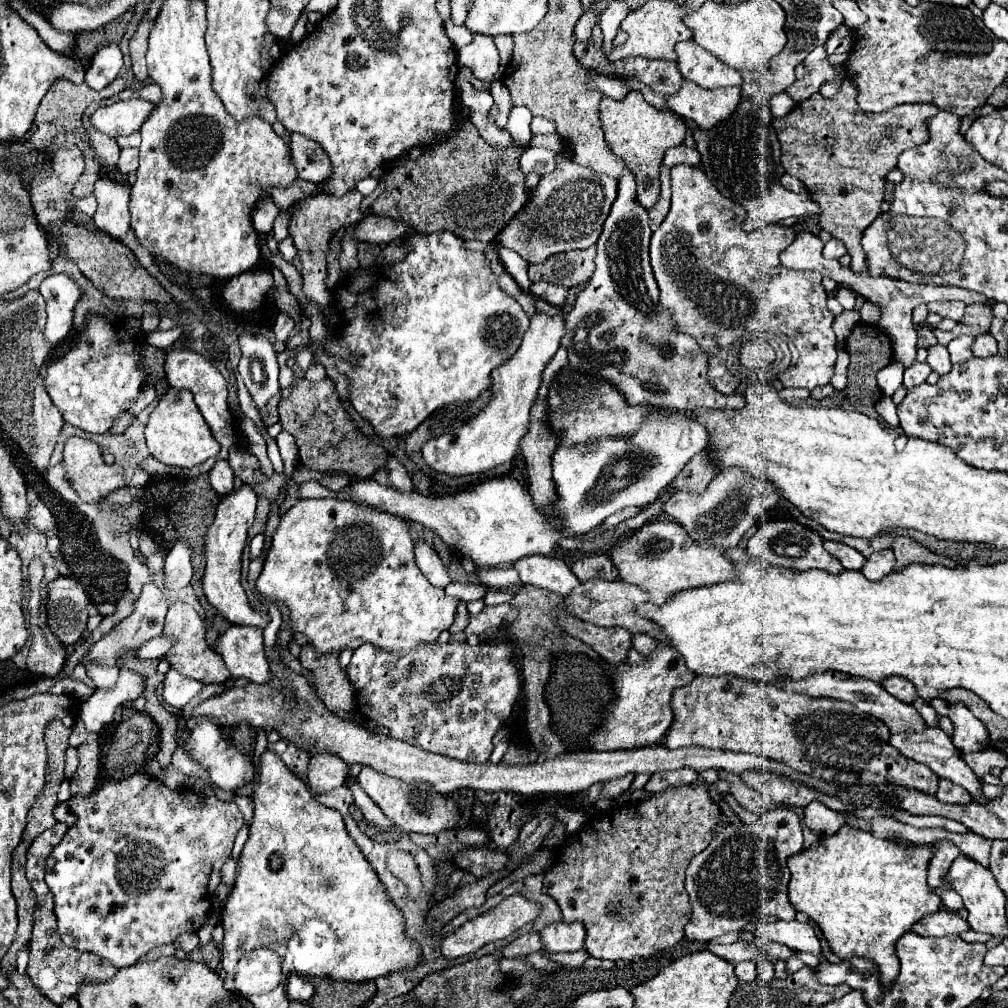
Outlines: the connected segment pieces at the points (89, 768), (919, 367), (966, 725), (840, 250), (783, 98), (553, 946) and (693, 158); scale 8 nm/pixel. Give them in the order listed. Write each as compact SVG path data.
M80 744L78 746L78 758L80 766L76 774L70 780L70 790L72 794L88 794L94 790L100 771L100 744Z
M914 362L906 372L904 372L904 386L906 388L912 388L912 386L918 386L918 384L924 384L928 374L930 374L930 366L926 362Z
M950 704L948 718L954 724L952 742L962 752L968 752L968 746L974 746L974 736L988 736L984 724L966 708L966 704Z
M830 238L826 244L824 244L824 258L840 258L840 256L844 256L846 254L846 248L844 248L844 244L840 242L840 240L836 240L836 238Z
M786 92L772 96L772 116L786 116L794 108L794 104L796 102Z
M578 922L574 924L550 924L548 928L540 930L542 950L556 954L556 952L576 952L584 946L584 926Z
M676 146L676 148L668 148L666 156L662 160L664 166L674 168L678 164L688 164L688 166L698 166L700 164L700 154L694 148L688 146Z

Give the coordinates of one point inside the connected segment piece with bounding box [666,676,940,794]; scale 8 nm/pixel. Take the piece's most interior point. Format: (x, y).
(825, 738)

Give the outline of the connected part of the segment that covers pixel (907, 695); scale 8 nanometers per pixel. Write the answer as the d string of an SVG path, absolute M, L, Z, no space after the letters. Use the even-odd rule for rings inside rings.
M888 676L886 680L882 680L882 686L896 698L900 698L902 702L912 704L916 698L916 688L912 682L904 680L902 676Z

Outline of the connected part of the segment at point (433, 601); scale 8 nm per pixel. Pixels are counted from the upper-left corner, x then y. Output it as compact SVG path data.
M320 498L320 500L300 500L298 504L294 504L282 518L280 518L280 526L278 532L272 538L272 546L268 550L268 556L264 560L264 568L260 578L256 580L256 588L262 596L266 598L274 598L280 602L286 602L286 606L290 608L290 618L292 618L292 630L294 632L302 632L308 636L310 644L318 650L318 652L330 652L330 650L344 650L344 648L358 648L364 642L376 644L388 652L406 652L416 648L420 642L436 642L442 630L448 630L454 622L454 614L456 614L456 606L458 606L458 598L446 596L444 588L434 588L418 570L416 562L414 562L414 542L410 538L410 532L406 528L406 522L402 522L396 516L388 516L388 512L372 512L370 508L352 508L352 504L348 504L346 500L338 500L338 498Z

